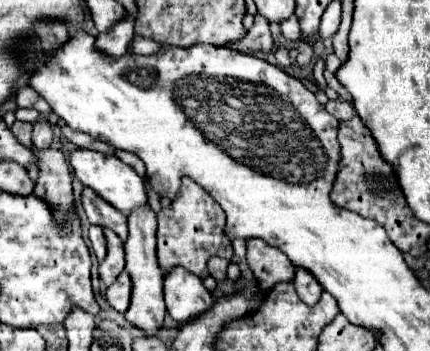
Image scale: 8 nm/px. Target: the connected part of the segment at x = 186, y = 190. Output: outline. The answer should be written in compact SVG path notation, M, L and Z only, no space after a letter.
M184 178L182 188L178 190L176 198L172 200L170 208L162 208L158 212L158 264L160 270L166 274L176 266L188 268L198 278L208 276L208 260L212 256L220 258L232 258L234 248L232 240L224 234L226 226L226 214L216 204L216 200L210 198L204 188L200 188L194 180Z

